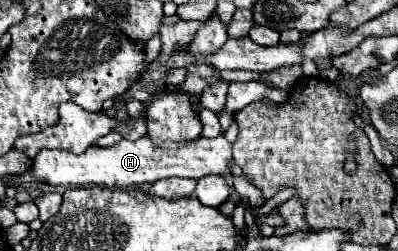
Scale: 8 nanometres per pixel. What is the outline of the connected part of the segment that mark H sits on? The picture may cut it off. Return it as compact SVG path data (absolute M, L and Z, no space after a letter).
M220 134L218 138L200 138L196 142L182 142L182 144L164 144L160 146L152 146L148 136L142 136L140 140L132 142L132 140L120 140L118 144L110 146L110 148L100 148L100 146L90 146L86 152L82 154L72 154L72 152L64 152L64 150L40 150L36 154L36 158L32 160L30 166L30 174L44 182L44 184L52 184L52 186L66 186L66 188L78 188L78 186L106 186L106 188L120 188L120 186L138 186L138 184L154 184L162 178L170 178L170 176L182 176L182 178L202 178L208 174L220 174L226 176L230 174L232 168L232 144L224 138L224 134Z

